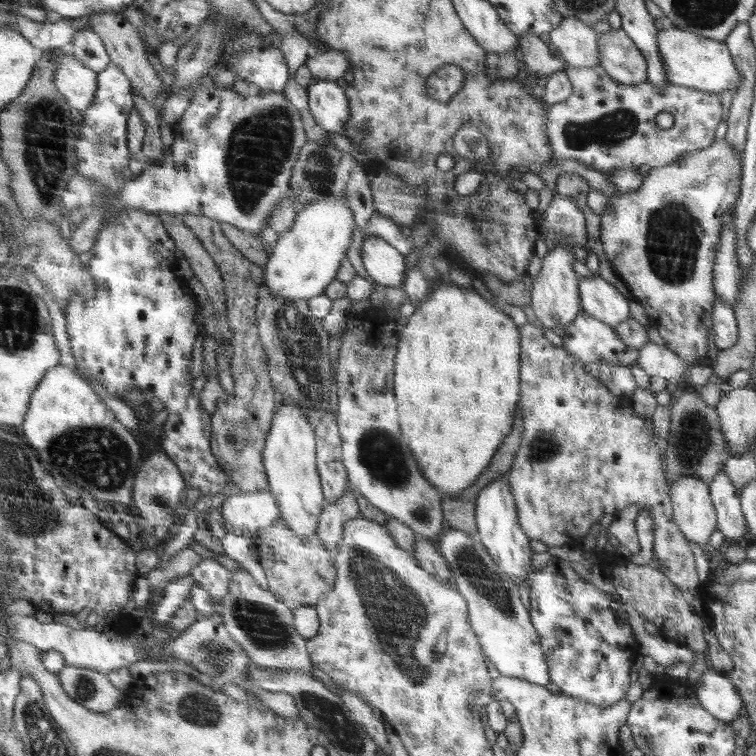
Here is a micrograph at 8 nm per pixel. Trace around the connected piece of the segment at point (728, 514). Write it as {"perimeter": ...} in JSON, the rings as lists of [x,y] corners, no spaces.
{"perimeter":[[[723,466],[709,484],[709,488],[717,508],[718,530],[724,534],[726,543],[737,542],[742,536],[746,536],[747,522],[741,509],[737,488],[732,486]]]}

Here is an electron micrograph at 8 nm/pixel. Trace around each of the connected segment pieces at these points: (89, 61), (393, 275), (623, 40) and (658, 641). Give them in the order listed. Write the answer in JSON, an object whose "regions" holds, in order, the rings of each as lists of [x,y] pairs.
{"regions":[[[[82,29],[74,33],[68,50],[82,64],[97,73],[101,73],[111,63],[102,39],[92,29]]],[[[367,238],[361,249],[368,276],[378,284],[400,287],[404,280],[404,256],[383,238]]],[[[621,28],[602,33],[600,53],[602,68],[614,81],[634,85],[647,80],[648,61]]],[[[633,608],[628,610],[630,616],[630,624],[632,624],[633,634],[637,642],[642,646],[640,652],[643,657],[650,656],[654,660],[664,666],[664,674],[667,673],[667,668],[677,662],[685,662],[689,664],[689,668],[693,665],[695,659],[695,651],[688,648],[686,645],[668,641],[659,634],[650,635],[644,628],[646,622],[639,612]]]]}

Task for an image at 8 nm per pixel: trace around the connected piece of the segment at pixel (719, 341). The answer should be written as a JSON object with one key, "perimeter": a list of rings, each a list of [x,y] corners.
{"perimeter":[[[719,298],[714,307],[713,329],[716,346],[719,349],[732,348],[737,343],[738,327],[733,305],[728,304],[723,298]]]}

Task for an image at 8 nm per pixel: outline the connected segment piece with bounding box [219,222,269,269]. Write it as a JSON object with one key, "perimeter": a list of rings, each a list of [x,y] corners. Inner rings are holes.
{"perimeter":[[[219,222],[222,233],[228,238],[228,241],[246,257],[265,269],[266,263],[269,261],[269,256],[264,250],[264,241],[256,234],[248,231],[242,231],[234,226]]]}

